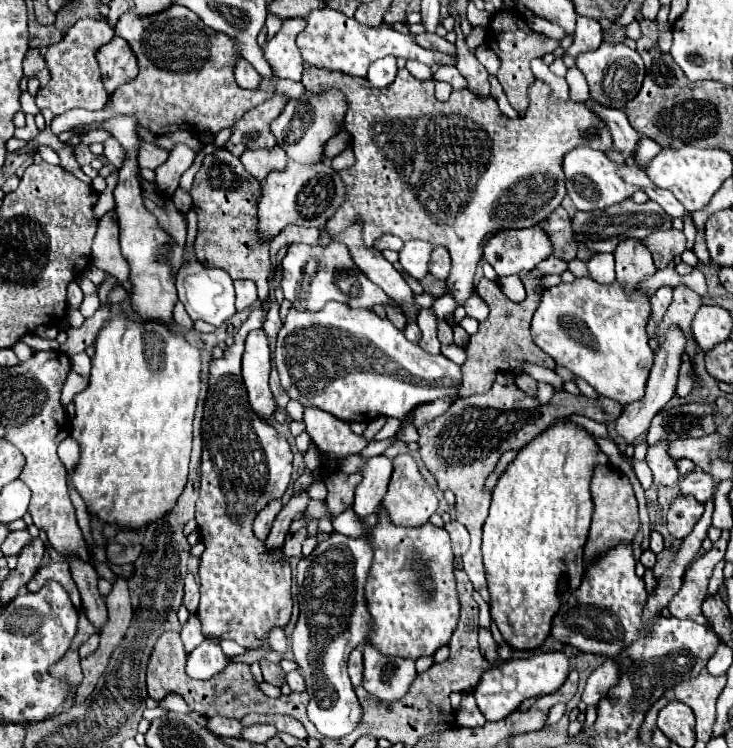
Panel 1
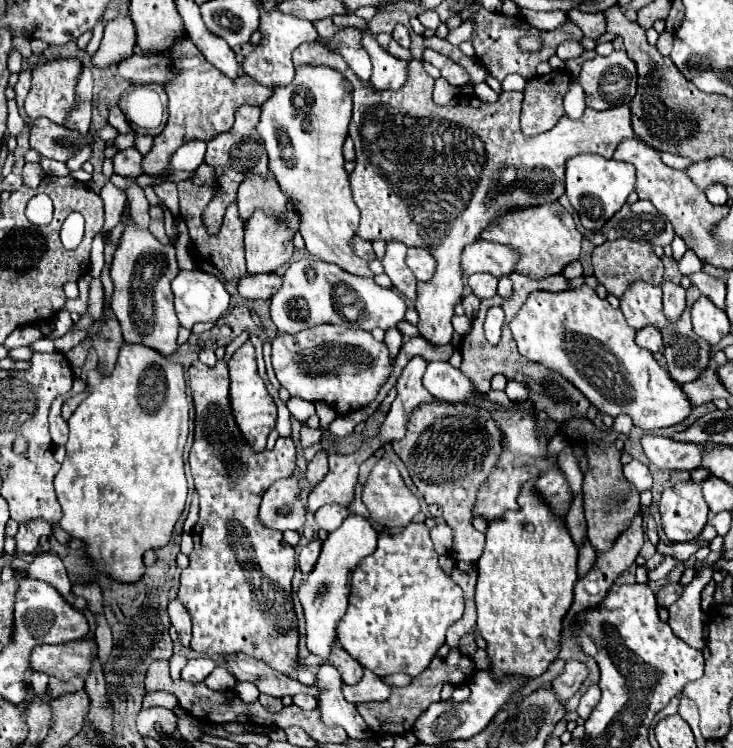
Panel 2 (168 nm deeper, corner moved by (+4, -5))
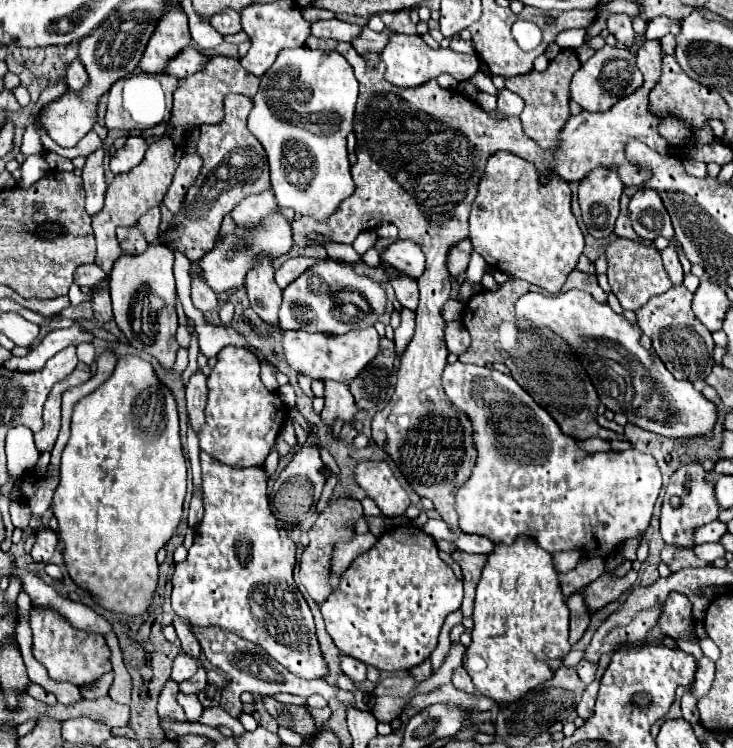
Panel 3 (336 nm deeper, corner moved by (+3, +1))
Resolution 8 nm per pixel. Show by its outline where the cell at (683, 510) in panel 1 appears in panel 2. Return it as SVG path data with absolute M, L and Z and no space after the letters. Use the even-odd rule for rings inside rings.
M693 482L677 484L669 490L665 490L661 496L661 502L659 502L659 512L661 512L663 532L671 542L691 542L695 536L699 536L699 532L703 530L707 516L709 516L709 508L703 502L701 488L699 488L699 484L693 484Z

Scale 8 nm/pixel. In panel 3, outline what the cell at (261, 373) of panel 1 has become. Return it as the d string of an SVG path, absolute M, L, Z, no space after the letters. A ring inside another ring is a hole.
M226 346L220 350L216 366L208 376L208 402L204 416L206 422L198 436L200 450L232 468L250 468L264 464L286 422L288 410L278 394L262 384L258 358L248 350Z

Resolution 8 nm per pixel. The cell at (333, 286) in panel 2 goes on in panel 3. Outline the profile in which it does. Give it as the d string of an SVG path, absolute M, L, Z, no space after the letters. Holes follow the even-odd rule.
M320 262L296 278L286 290L280 306L280 328L282 330L308 330L308 332L332 332L346 334L356 328L368 328L376 324L386 306L386 292L382 284L358 276L352 266L340 262ZM346 294L358 294L356 304Z

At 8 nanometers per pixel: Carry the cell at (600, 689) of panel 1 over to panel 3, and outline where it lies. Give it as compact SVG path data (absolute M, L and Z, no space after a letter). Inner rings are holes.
M594 680L594 682L584 690L582 700L580 700L578 706L576 706L576 712L578 712L580 718L588 720L588 718L592 716L592 712L594 712L594 702L596 702L596 694L598 694L598 682Z

